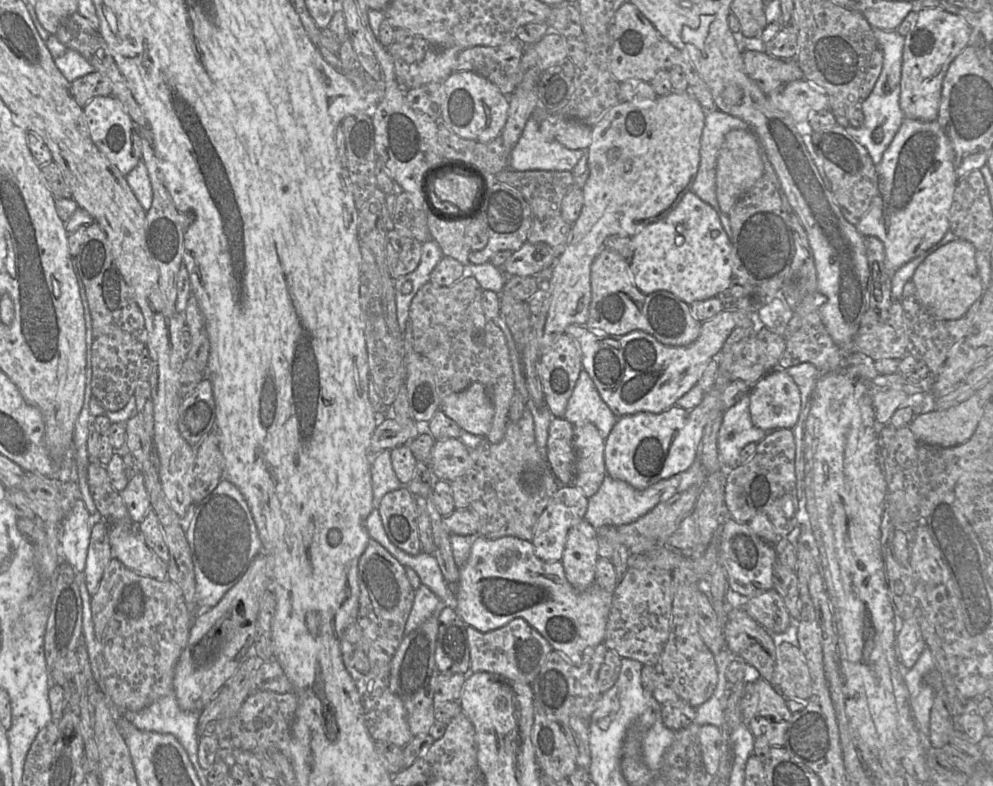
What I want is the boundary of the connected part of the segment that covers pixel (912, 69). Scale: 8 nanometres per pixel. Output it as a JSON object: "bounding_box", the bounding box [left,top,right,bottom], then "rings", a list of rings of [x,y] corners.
{"bounding_box":[900,8,972,121],"rings":[[[939,8],[918,12],[914,28],[905,36],[900,80],[900,107],[905,118],[934,121],[938,118],[942,83],[951,62],[969,45],[972,28],[965,19]]]}

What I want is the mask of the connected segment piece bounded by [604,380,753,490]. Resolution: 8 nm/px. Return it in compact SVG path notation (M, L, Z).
M732 380L723 390L713 387L704 393L701 403L691 410L674 405L660 413L638 412L619 417L605 440L604 460L607 475L625 481L637 490L644 490L660 480L686 471L696 458L699 459L701 439L708 422L749 394L751 386L753 385L742 380Z

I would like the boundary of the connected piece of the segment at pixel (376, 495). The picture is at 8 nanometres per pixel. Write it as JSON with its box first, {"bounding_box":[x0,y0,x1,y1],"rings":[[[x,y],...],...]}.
{"bounding_box":[371,450,403,509],"rings":[[[384,450],[371,461],[373,507],[378,509],[383,496],[403,484],[397,478],[391,463],[390,450]]]}

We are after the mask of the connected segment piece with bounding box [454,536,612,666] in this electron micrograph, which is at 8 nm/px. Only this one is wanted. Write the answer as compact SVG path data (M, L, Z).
M477 536L472 544L467 561L459 568L459 580L455 591L455 599L454 609L467 626L472 626L478 631L486 633L505 626L515 618L522 618L546 639L553 650L561 653L573 665L580 666L585 661L586 656L591 655L594 648L604 641L607 620L612 604L612 592L606 591L595 582L583 591L576 590L567 581L561 561L545 562L541 560L535 555L531 541L519 539L513 536L505 536L495 540Z

